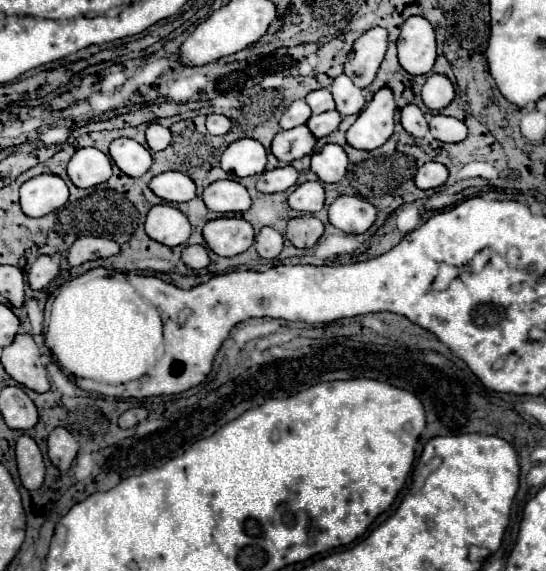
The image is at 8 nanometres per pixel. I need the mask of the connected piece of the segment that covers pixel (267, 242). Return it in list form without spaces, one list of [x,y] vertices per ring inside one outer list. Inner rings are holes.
[[[262,227],[262,231],[256,237],[256,251],[264,259],[274,259],[274,257],[280,255],[282,243],[284,243],[284,239],[276,229]]]

